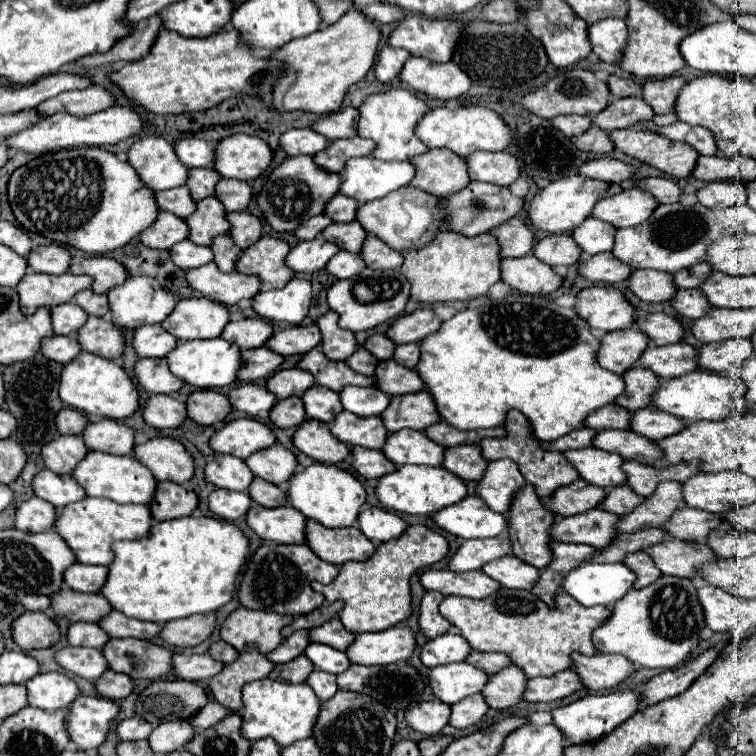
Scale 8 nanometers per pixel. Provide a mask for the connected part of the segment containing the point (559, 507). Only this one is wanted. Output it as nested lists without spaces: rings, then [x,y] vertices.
[[[579,478],[577,482],[559,488],[545,504],[547,508],[551,508],[551,512],[555,512],[557,516],[575,516],[577,512],[573,510],[591,510],[595,506],[599,506],[607,496],[605,488],[587,484],[583,478]]]

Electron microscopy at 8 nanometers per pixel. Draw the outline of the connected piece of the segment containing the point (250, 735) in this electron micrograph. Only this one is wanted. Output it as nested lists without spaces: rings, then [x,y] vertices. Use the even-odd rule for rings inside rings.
[[[271,678],[255,680],[243,686],[243,726],[241,732],[247,740],[255,742],[261,738],[275,738],[279,746],[289,746],[297,740],[305,740],[313,734],[313,726],[319,716],[321,700],[313,692],[309,684],[289,684],[289,682],[275,682]]]

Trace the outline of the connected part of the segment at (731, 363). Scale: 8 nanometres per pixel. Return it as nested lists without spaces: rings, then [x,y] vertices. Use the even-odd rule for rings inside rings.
[[[725,340],[703,344],[703,348],[699,348],[699,368],[709,372],[729,372],[753,354],[755,352],[751,340]]]

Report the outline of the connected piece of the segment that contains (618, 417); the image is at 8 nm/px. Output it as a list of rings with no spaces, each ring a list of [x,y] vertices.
[[[611,404],[607,408],[599,408],[599,412],[593,412],[593,416],[587,416],[587,424],[593,430],[607,430],[607,428],[615,428],[615,430],[627,430],[631,424],[631,410]]]

